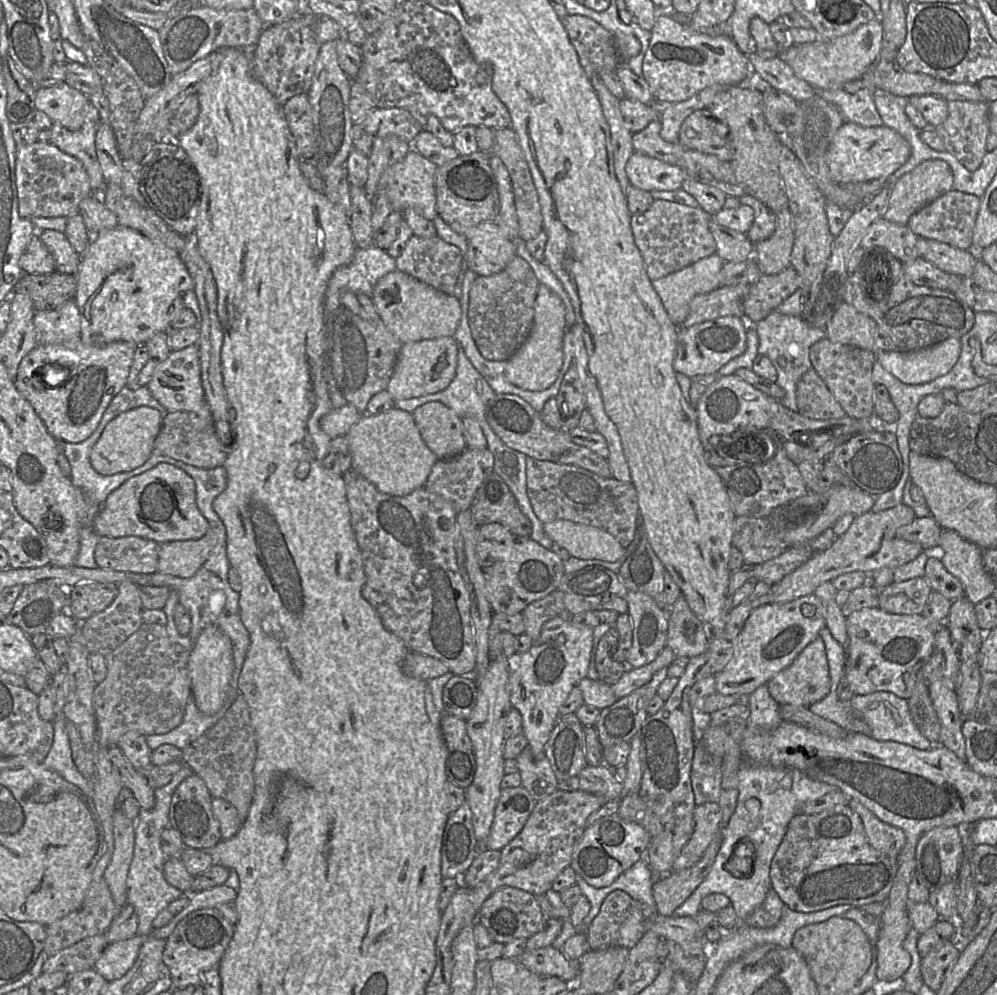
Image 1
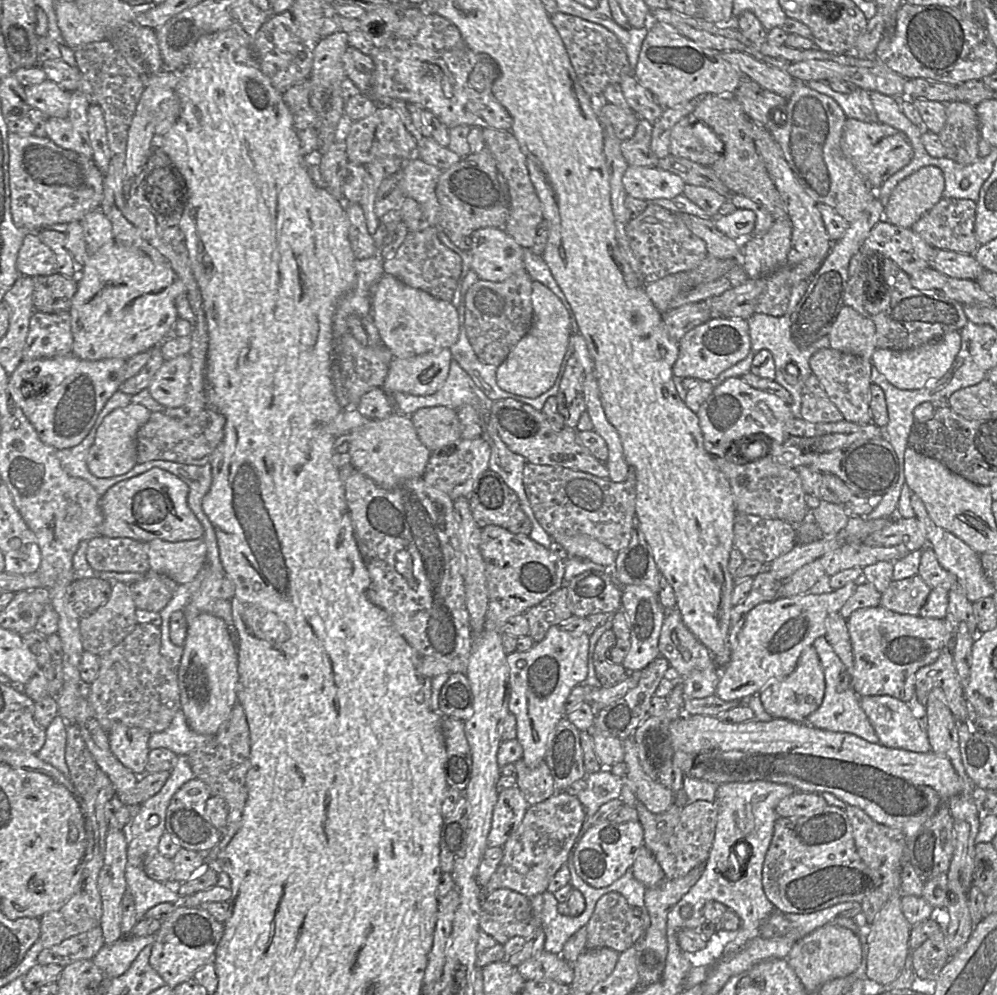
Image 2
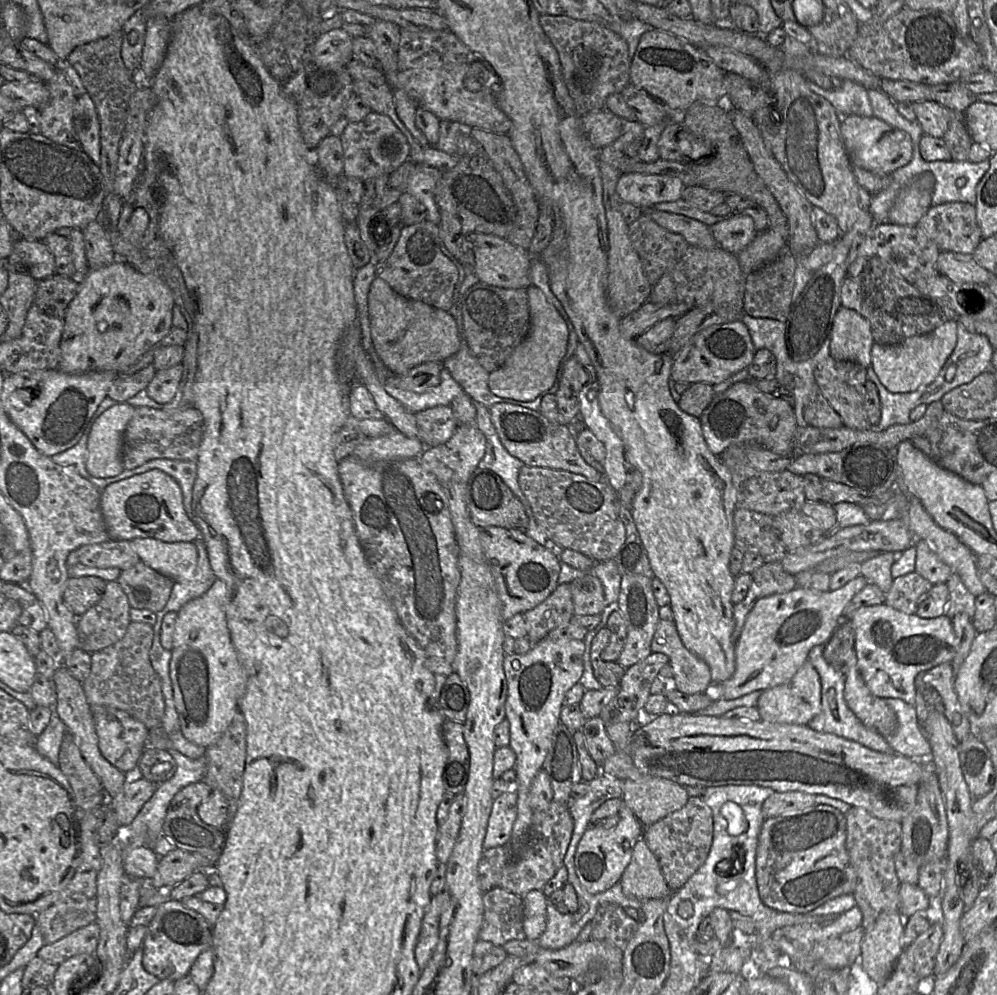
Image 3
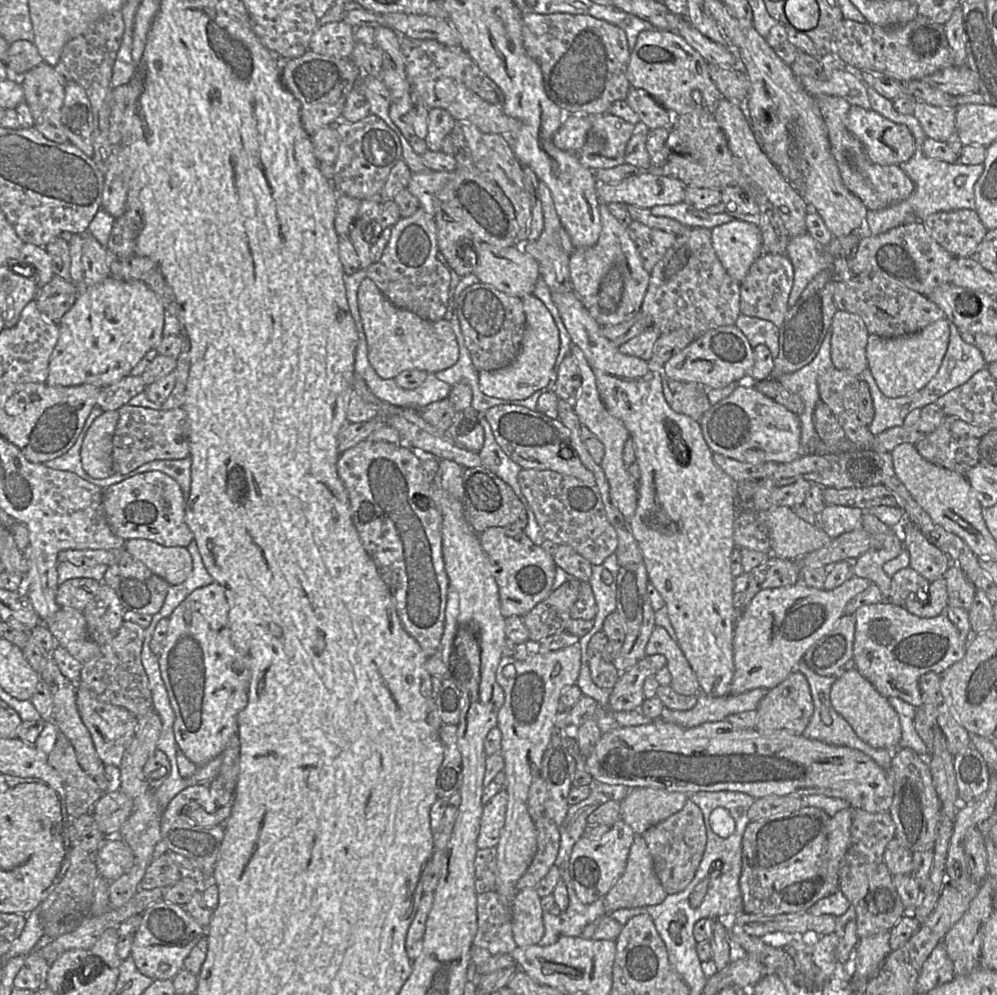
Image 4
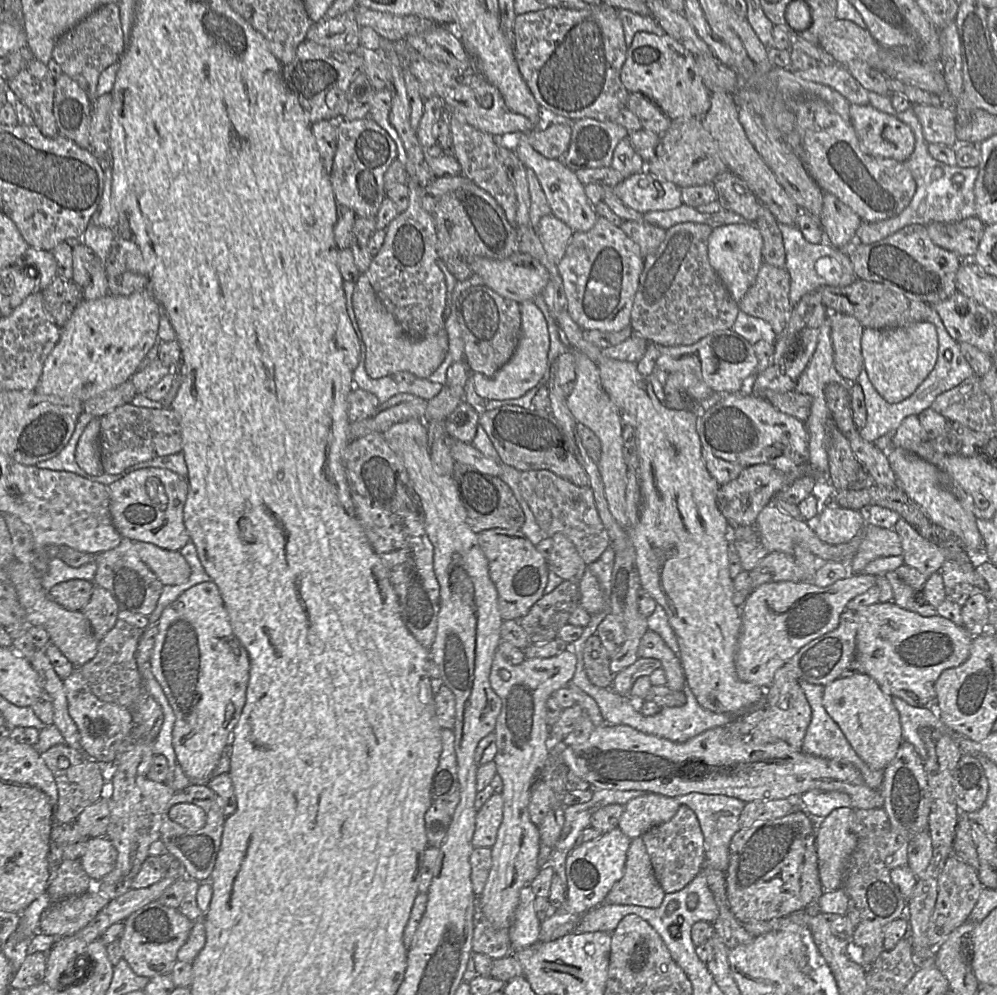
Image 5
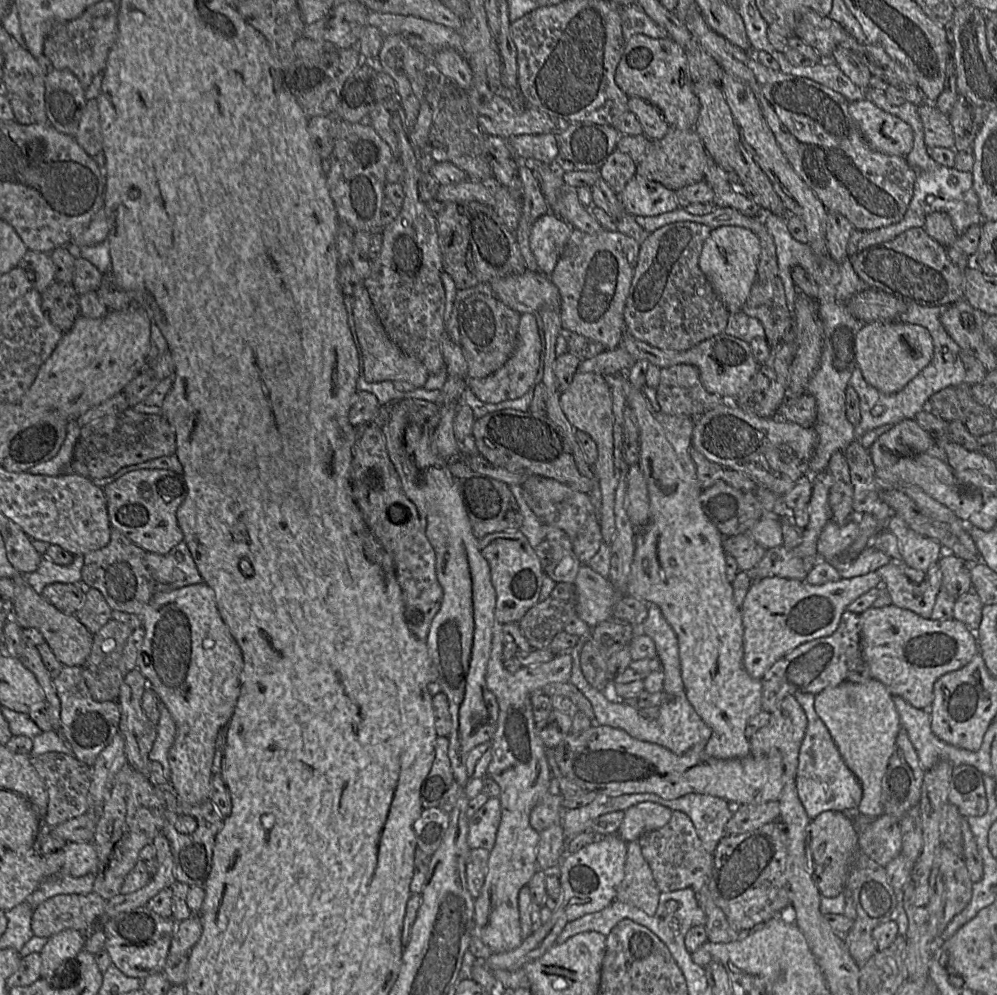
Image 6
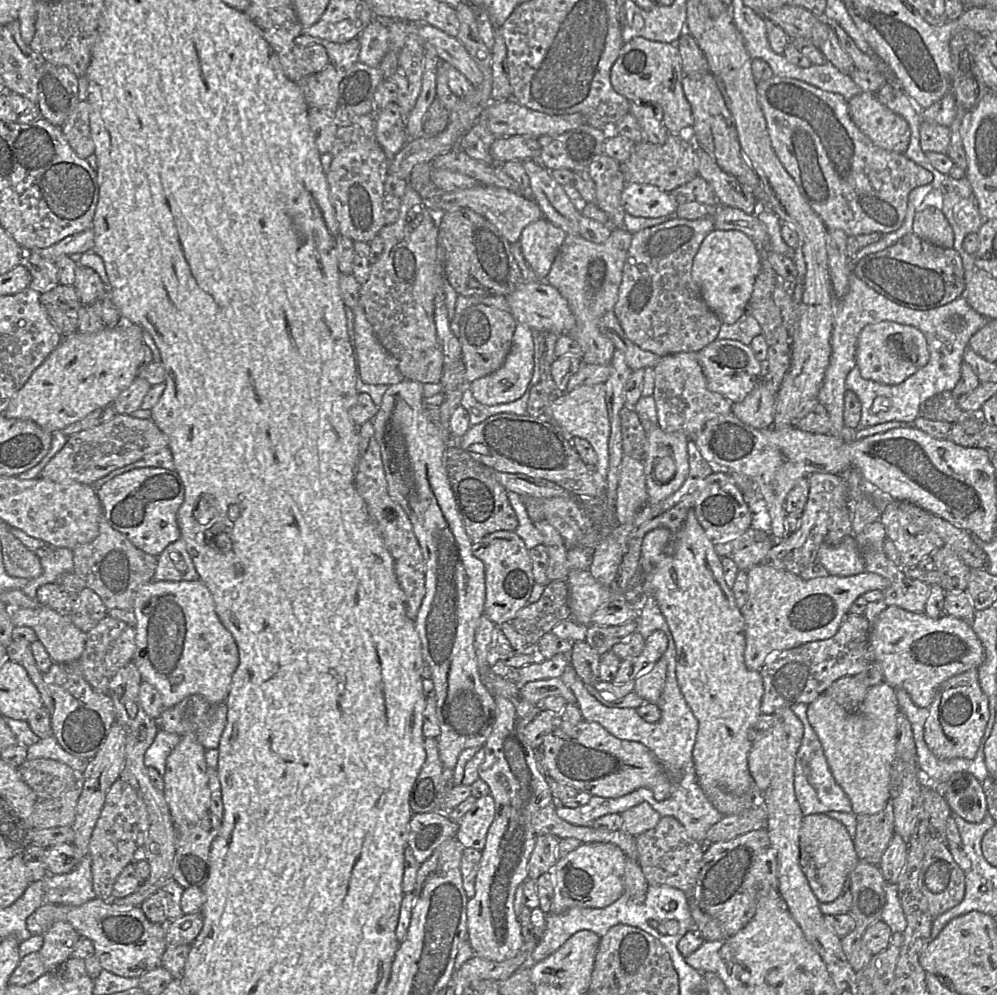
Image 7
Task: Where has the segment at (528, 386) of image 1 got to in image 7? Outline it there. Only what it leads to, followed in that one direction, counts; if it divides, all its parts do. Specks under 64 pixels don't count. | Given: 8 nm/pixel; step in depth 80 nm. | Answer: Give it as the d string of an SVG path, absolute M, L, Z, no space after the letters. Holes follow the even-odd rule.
M517 324L509 354L504 363L496 371L478 378L470 383L474 398L481 404L492 406L510 403L519 399L526 391L534 371L534 339L533 331Z

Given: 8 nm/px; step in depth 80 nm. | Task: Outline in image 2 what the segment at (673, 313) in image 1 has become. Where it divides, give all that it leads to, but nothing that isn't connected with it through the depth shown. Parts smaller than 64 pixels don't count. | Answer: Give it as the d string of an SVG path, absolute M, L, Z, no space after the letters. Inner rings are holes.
M687 273L671 274L644 286L648 297L660 312L667 312L668 303L687 289Z

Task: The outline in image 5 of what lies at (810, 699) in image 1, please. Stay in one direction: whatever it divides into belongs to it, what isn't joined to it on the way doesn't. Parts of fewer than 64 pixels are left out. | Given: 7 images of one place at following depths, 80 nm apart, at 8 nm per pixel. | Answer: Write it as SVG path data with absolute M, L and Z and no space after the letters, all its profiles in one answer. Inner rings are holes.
M799 682L784 684L774 705L765 704L763 719L748 737L755 744L777 740L801 750L803 738L811 721L811 707Z

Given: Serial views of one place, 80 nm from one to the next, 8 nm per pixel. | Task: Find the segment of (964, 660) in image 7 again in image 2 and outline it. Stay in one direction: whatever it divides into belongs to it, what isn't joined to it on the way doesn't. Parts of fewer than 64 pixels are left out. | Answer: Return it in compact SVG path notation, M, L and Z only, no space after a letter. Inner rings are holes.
M882 606L861 608L849 616L847 627L853 652L851 688L858 696L889 695L911 705L916 672L951 648L954 637L946 619L895 613Z

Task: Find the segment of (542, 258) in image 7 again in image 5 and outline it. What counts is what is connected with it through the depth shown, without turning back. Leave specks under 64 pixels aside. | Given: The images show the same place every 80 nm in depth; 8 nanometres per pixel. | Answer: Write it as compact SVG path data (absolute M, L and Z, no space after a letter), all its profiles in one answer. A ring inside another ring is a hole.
M553 214L543 216L537 227L537 234L544 250L557 265L563 258L573 233L574 231L566 223Z

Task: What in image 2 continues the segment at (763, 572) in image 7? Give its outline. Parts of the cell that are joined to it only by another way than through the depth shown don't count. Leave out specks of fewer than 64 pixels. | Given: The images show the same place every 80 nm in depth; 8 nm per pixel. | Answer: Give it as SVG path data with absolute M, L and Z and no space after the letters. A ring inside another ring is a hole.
M850 582L840 589L825 594L805 593L793 597L780 597L770 602L762 602L746 615L743 627L738 633L736 646L730 661L721 669L715 695L723 701L740 701L758 694L767 684L788 676L796 667L802 651L826 634L826 618L830 613L839 612L854 593L857 582Z

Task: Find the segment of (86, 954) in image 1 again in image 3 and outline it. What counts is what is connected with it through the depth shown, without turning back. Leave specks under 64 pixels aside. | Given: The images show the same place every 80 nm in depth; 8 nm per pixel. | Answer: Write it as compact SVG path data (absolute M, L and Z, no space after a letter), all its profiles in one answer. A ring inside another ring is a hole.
M93 922L52 944L43 945L37 956L46 962L60 965L73 956L95 954L99 936L100 927Z

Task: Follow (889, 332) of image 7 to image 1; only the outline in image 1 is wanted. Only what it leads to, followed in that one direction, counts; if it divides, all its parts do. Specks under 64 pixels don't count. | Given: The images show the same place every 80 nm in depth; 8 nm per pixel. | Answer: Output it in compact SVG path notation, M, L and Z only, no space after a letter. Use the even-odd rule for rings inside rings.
M950 337L911 352L876 352L876 361L906 384L923 384L947 374L961 352L960 338Z

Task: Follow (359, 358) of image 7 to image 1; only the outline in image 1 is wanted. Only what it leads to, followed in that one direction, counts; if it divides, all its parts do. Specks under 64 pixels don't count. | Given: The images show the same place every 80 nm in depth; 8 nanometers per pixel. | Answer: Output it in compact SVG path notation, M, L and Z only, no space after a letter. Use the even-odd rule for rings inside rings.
M399 270L389 272L375 284L371 299L379 318L403 344L454 336L461 318L461 302L458 298Z

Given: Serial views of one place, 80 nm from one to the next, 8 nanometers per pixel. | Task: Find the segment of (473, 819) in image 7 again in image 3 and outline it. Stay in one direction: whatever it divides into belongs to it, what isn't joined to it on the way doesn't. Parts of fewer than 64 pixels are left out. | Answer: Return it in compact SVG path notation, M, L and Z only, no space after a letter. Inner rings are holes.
M507 791L494 799L488 821L486 835L483 841L484 850L508 846L514 822L517 818L517 793Z

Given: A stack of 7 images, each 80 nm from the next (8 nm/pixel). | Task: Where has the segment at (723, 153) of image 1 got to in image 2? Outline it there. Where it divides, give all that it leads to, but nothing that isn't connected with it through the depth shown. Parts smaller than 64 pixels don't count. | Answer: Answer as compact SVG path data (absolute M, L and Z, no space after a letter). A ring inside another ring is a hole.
M691 115L682 118L671 131L670 155L712 166L722 155L723 143L717 137L715 141L709 137L705 128L705 124L696 123Z

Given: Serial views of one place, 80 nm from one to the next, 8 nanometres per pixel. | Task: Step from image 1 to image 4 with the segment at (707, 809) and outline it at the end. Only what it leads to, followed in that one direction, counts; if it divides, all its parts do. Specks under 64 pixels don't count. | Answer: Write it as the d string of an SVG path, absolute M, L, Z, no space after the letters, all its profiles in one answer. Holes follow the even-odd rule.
M687 800L680 811L648 828L642 836L652 855L655 873L667 894L684 890L694 878L706 847L707 834L701 809Z

